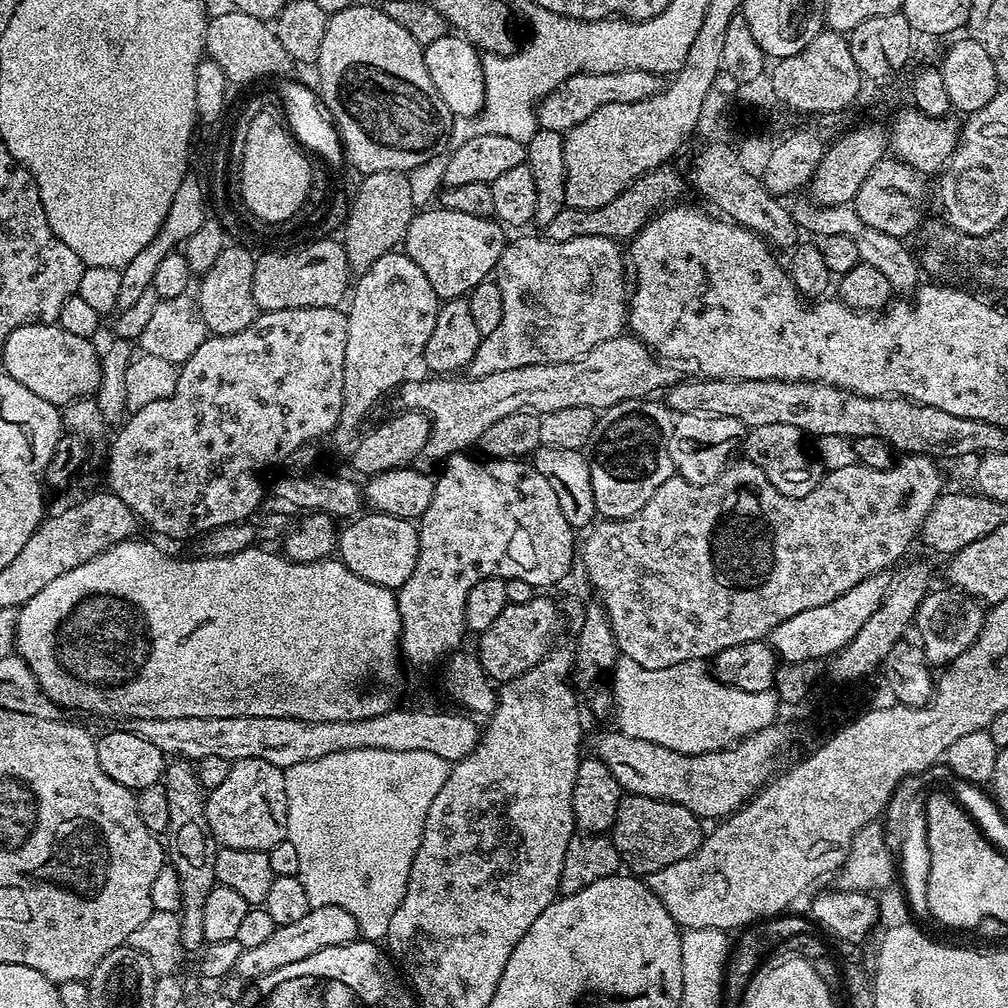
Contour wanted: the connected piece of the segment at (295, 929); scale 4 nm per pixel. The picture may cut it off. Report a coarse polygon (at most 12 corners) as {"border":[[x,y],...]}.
{"border":[[342,906],[312,907],[244,950],[235,975],[255,982],[360,936]]}

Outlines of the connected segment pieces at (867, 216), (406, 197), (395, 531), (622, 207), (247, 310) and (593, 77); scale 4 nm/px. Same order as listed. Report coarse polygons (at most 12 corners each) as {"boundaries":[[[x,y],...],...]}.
{"boundaries":[[[895,158],[862,182],[858,218],[908,238],[924,220],[925,177]],[[369,172],[342,243],[353,273],[403,241],[414,215],[403,172]],[[368,510],[339,529],[338,559],[398,590],[414,574],[413,521]],[[661,166],[606,206],[558,210],[543,235],[631,241],[681,199],[686,180]],[[225,246],[200,279],[198,313],[213,336],[254,322],[256,256]],[[580,72],[536,109],[561,134],[594,110],[661,92],[654,72]]]}

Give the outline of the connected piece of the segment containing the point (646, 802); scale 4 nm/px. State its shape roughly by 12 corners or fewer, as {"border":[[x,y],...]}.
{"border":[[624,794],[610,835],[647,878],[698,850],[701,817]]}

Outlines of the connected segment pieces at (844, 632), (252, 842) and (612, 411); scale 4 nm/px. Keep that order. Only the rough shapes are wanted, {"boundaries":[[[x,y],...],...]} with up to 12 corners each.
{"boundaries":[[[888,572],[778,622],[783,663],[827,661],[882,606]],[[235,761],[204,809],[219,847],[288,839],[285,769]],[[603,409],[590,452],[597,517],[638,514],[674,475],[672,409]]]}

